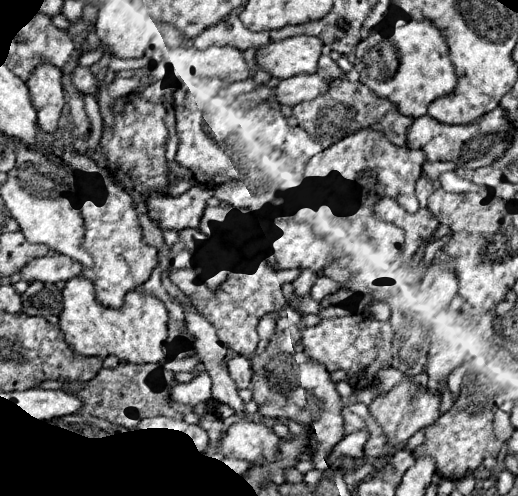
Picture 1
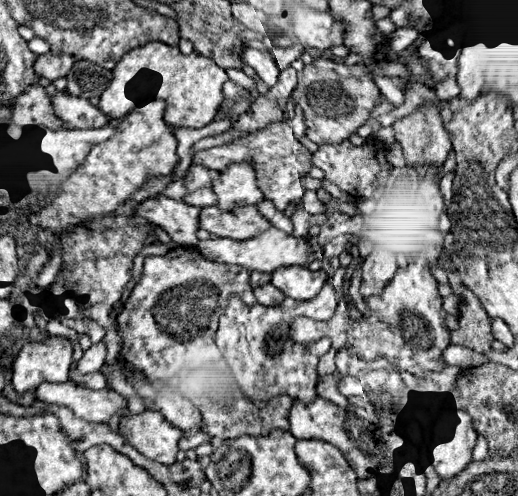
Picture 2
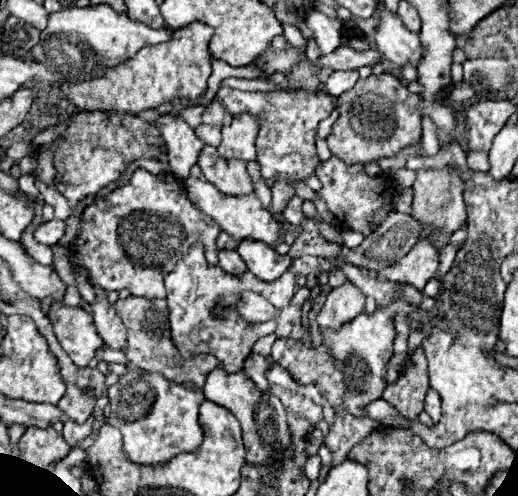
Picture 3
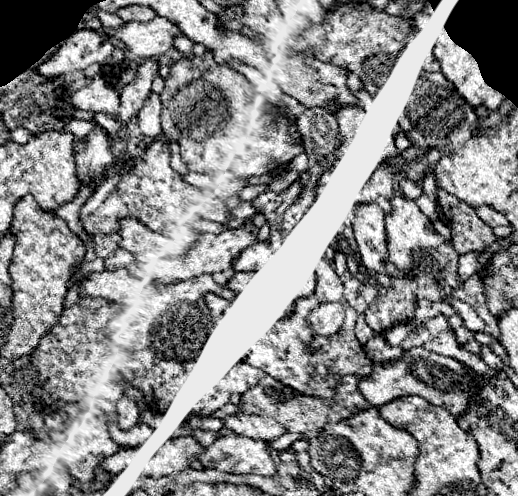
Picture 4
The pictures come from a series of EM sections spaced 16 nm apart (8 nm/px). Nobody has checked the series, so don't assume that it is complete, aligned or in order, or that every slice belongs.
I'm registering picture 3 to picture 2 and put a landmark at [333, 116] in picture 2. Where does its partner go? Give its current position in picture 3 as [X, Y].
[365, 133]

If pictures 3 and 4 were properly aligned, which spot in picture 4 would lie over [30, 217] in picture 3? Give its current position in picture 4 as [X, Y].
[102, 423]

